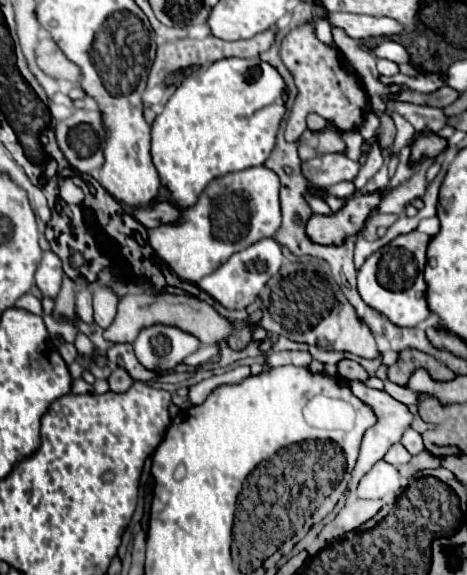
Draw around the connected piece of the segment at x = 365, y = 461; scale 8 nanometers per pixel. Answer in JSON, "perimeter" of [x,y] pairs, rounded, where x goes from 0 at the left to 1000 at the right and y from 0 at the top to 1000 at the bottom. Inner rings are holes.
{"perimeter":[[[769,661],[752,664],[752,682],[773,696],[773,699],[786,699],[786,706],[794,706],[794,713],[803,713],[803,723],[807,723],[807,734],[799,744],[790,744],[777,758],[777,769],[773,769],[773,783],[769,783],[769,797],[764,797],[764,807],[760,807],[760,828],[752,835],[752,852],[760,852],[769,831],[794,817],[794,810],[816,800],[824,793],[824,786],[833,783],[833,776],[842,776],[846,769],[859,765],[859,755],[867,744],[876,744],[884,723],[880,717],[872,713],[872,706],[863,706],[859,699],[842,696],[829,682],[820,678],[799,678],[799,675],[782,675]]]}

